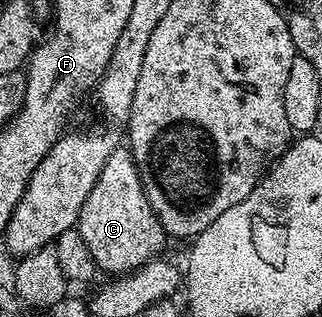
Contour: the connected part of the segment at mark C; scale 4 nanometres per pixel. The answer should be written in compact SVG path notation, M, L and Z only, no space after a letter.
M116 149L106 160L94 188L90 188L90 196L86 196L86 204L82 204L78 229L97 267L108 276L130 274L159 255L156 253L166 243L166 235L142 188L136 162L127 149Z

